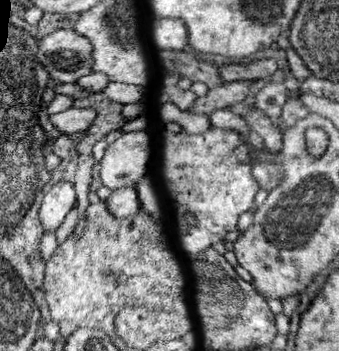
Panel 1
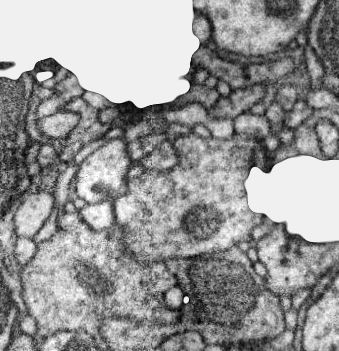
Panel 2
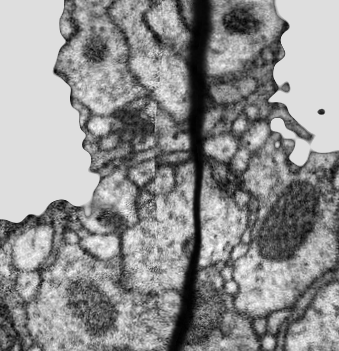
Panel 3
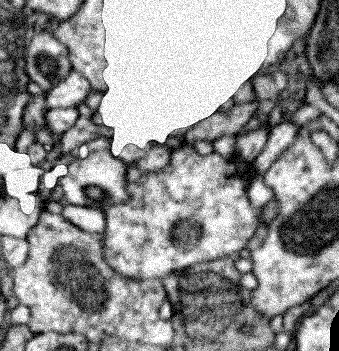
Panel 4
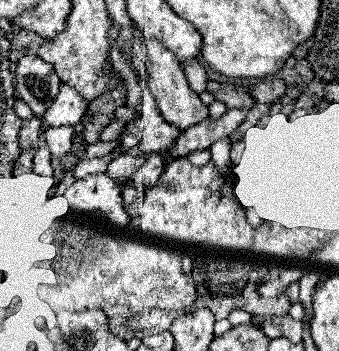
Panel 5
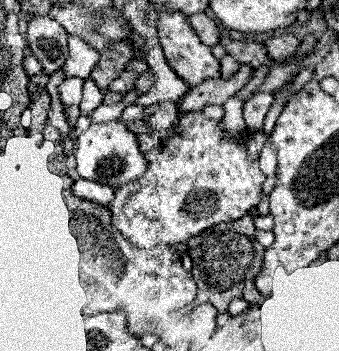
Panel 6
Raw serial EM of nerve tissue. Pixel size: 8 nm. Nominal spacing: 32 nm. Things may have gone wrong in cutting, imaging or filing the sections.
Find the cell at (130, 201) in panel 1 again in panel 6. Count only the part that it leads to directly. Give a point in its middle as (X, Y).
(104, 195)

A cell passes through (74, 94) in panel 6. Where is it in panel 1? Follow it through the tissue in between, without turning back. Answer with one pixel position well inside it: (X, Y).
(76, 121)

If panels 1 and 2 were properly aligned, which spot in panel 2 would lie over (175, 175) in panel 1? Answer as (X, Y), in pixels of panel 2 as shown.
(205, 178)

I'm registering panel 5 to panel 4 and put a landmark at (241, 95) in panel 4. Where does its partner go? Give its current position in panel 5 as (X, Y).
(233, 100)

